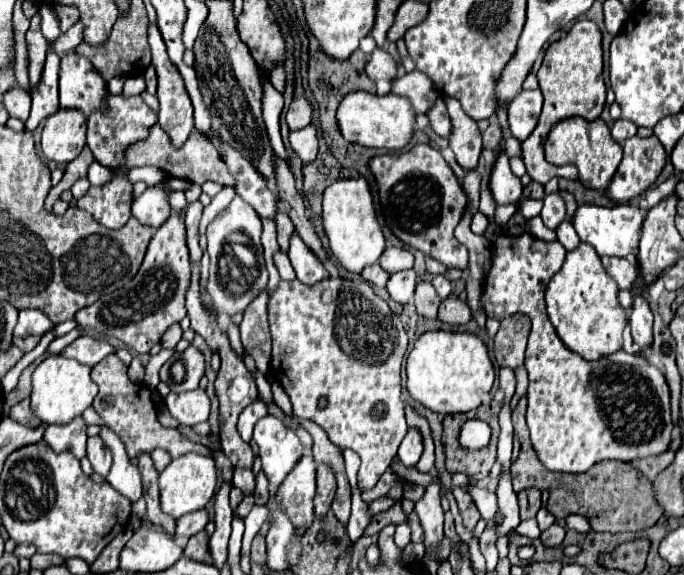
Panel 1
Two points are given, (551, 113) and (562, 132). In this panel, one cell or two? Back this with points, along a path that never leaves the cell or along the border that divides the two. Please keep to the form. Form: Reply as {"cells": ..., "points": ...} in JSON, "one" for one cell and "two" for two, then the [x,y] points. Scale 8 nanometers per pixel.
{"cells":"two","points":[[552,128],[558,122],[561,122],[563,119],[569,117],[581,116],[582,118],[588,119],[589,121],[597,120],[600,117]]}

